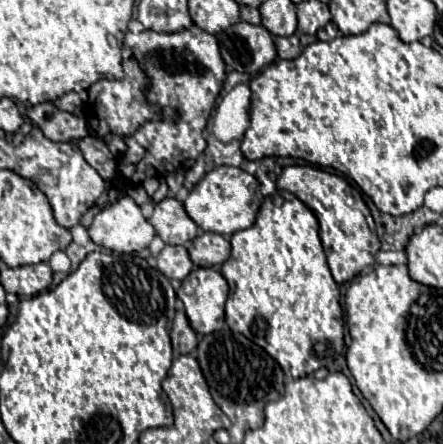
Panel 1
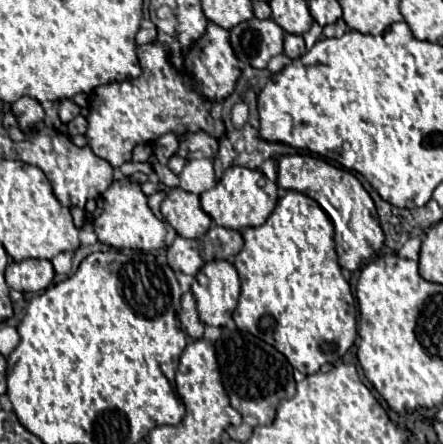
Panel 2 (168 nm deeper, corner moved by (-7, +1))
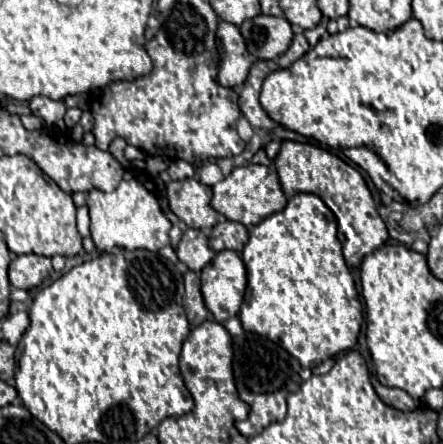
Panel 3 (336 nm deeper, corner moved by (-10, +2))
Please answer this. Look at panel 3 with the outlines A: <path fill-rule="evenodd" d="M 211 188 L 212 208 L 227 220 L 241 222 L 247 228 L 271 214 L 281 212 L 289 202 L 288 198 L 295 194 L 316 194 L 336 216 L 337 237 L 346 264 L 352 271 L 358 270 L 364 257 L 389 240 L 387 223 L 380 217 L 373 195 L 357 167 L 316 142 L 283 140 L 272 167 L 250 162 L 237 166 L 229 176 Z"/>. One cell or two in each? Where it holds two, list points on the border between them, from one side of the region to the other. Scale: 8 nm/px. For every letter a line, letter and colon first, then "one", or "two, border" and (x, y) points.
A: two, border (274, 166), (281, 190), (288, 197)

